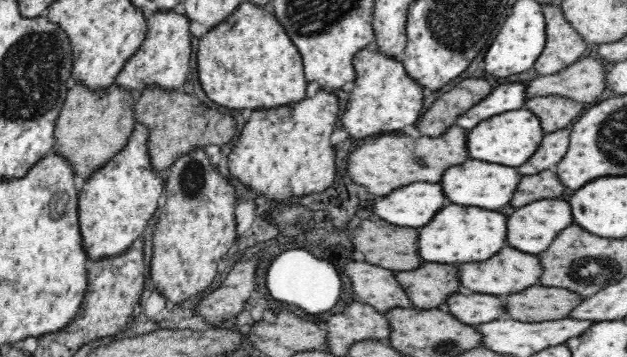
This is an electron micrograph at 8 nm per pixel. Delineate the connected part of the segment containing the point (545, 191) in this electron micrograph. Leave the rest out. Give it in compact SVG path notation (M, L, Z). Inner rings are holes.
M545 170L535 176L523 176L517 186L517 192L511 200L511 206L521 208L523 204L529 204L537 198L559 198L563 194L563 190L565 188L561 186L561 180L551 170Z

